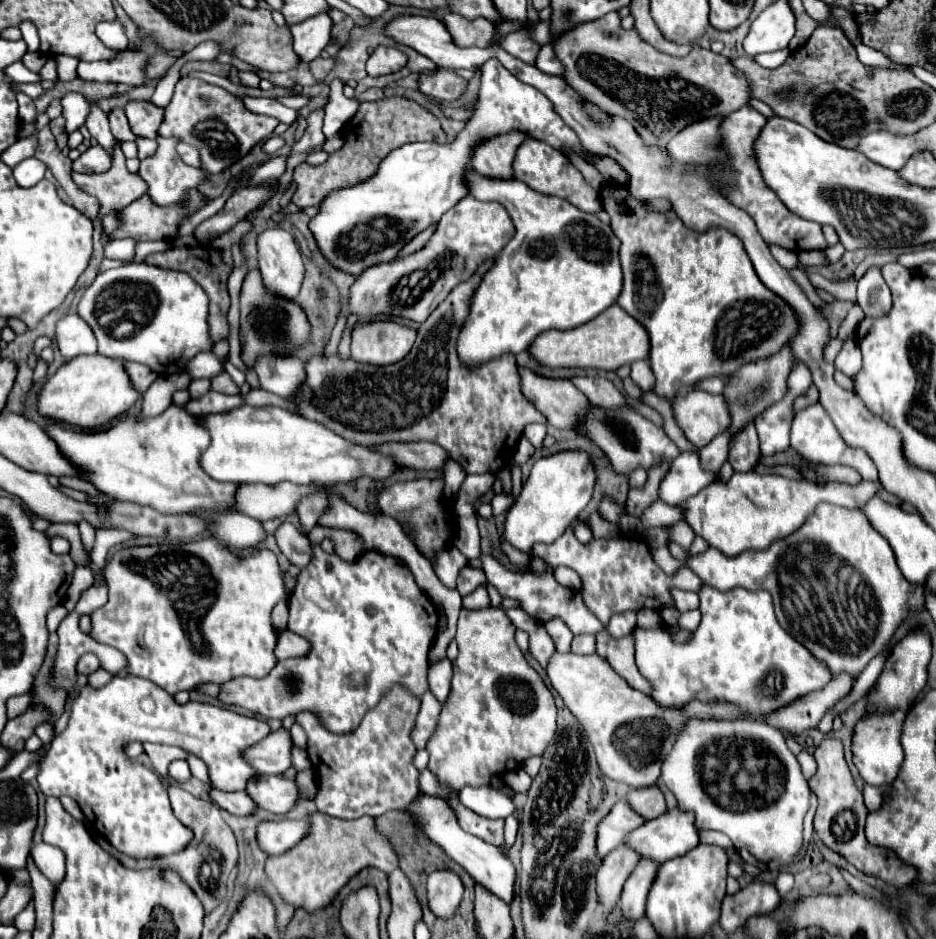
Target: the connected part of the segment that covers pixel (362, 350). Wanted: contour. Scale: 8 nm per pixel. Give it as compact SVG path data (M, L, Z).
M369 321L353 329L351 359L389 365L401 361L415 343L415 331L395 321Z

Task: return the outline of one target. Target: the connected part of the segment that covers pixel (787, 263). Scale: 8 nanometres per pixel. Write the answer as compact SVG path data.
M777 245L769 246L773 257L782 267L784 267L787 270L797 267L798 256L794 251L783 249L782 247L779 247Z

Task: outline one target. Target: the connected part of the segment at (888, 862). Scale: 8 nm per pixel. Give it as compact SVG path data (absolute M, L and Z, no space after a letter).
M827 737L817 749L815 749L815 759L817 759L817 773L809 779L811 791L817 795L817 813L815 813L815 831L819 839L835 853L845 857L851 865L855 865L861 873L873 875L883 879L887 885L893 885L897 889L907 887L913 879L917 879L917 871L897 859L893 851L871 845L865 839L865 819L867 819L867 807L863 803L863 793L855 787L851 771L843 759L843 745L841 741Z

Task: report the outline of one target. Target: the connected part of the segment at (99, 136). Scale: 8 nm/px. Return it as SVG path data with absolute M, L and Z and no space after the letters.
M89 101L91 105L91 115L87 117L87 129L89 133L97 139L97 143L109 153L109 157L113 157L113 149L117 145L117 141L113 139L111 131L109 131L109 121L107 121L107 115L97 107L95 101Z

